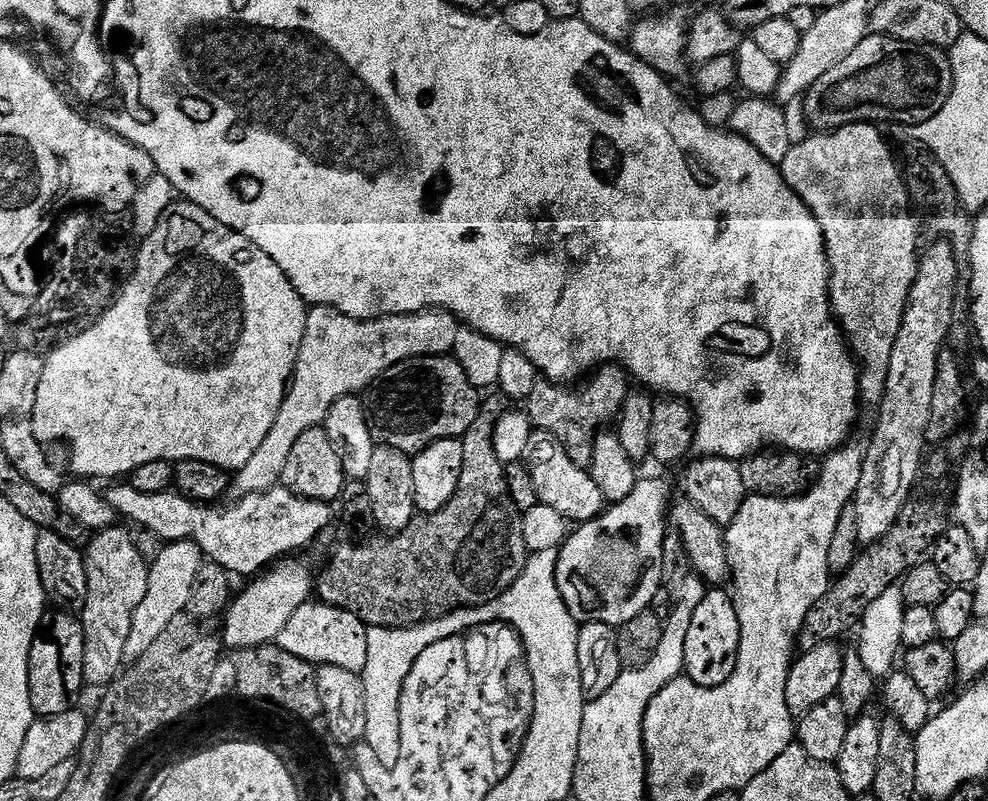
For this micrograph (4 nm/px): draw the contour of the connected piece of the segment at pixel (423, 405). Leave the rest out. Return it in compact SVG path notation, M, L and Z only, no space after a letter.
M451 354L419 356L386 370L366 389L362 399L377 445L407 454L418 453L439 440L463 438L482 407L481 393Z

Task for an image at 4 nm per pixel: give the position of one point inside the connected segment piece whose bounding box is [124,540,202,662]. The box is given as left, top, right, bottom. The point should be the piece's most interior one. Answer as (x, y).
(171, 577)

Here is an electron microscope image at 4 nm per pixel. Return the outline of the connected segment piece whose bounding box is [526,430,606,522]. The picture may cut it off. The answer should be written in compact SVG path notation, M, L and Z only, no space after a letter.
M533 431L526 453L526 467L540 503L558 510L558 514L570 522L595 520L605 511L604 495L591 471L579 468L574 458L570 458L570 454L566 454L564 447L548 432Z

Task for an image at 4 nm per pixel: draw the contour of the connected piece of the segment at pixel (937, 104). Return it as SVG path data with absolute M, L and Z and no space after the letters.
M869 34L842 58L803 97L804 116L817 133L848 124L877 126L920 124L936 114L950 97L949 53L933 44L911 44L889 36Z

